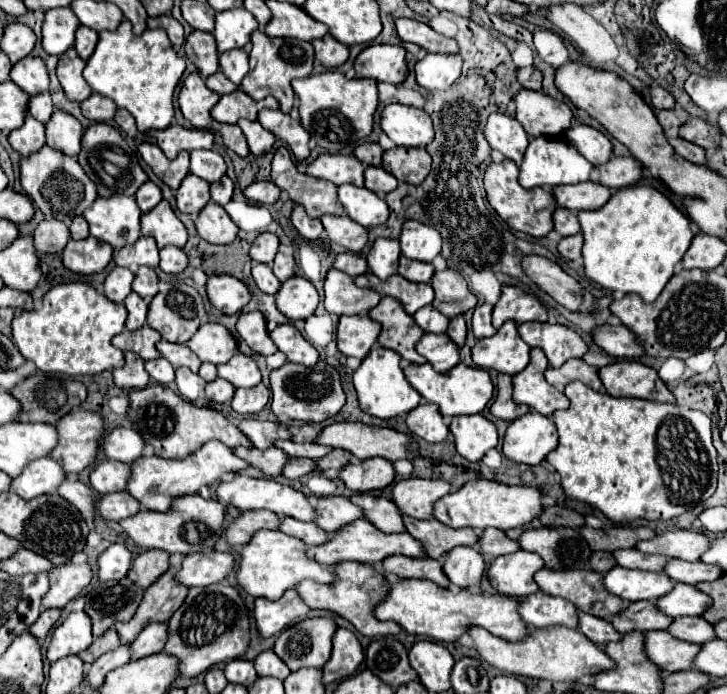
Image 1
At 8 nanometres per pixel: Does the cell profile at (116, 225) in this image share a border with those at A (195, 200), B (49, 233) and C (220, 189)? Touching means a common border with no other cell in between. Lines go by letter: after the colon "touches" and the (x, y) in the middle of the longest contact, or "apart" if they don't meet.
A: apart
B: apart
C: apart

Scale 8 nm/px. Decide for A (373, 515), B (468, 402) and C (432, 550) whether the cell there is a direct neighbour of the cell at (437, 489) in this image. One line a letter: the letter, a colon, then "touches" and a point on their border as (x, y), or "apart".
A: touches (397, 506)
B: apart
C: touches (417, 518)

